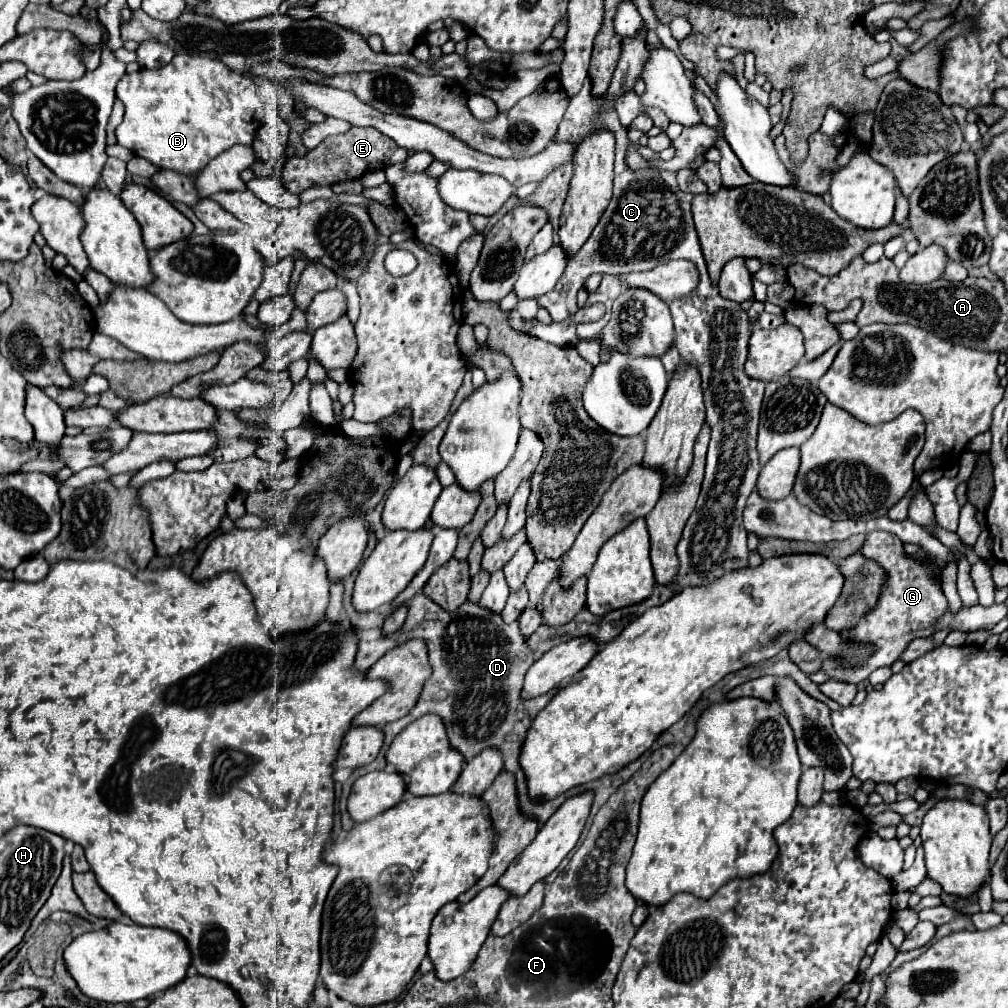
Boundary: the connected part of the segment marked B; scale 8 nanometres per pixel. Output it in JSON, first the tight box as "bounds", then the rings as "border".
{"bounds":[116,54,264,174],"border":[[[176,54],[166,68],[140,68],[138,72],[124,74],[116,86],[116,98],[120,98],[126,108],[124,120],[116,128],[118,144],[130,148],[134,154],[158,164],[160,168],[170,168],[180,174],[202,170],[212,158],[234,144],[252,144],[256,130],[262,126],[262,120],[256,114],[256,106],[264,106],[258,86],[214,58]]]}

